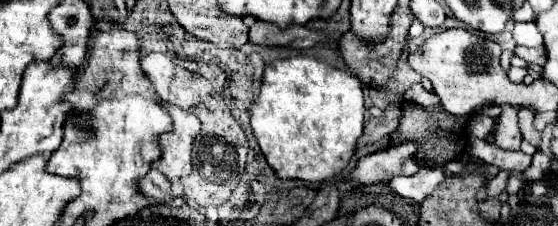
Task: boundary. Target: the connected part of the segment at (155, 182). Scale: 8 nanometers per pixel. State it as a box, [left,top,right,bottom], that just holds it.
[138,169,172,201]

